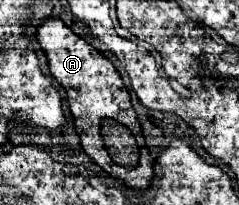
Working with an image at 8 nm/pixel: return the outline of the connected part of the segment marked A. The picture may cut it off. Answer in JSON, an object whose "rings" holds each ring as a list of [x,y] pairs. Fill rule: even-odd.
{"rings":[[[55,17],[45,19],[37,27],[37,35],[35,37],[37,37],[41,49],[45,51],[47,61],[49,61],[49,73],[67,91],[67,103],[69,103],[71,115],[75,119],[75,131],[81,137],[83,151],[99,167],[103,167],[111,177],[123,179],[125,185],[129,185],[133,189],[147,189],[153,173],[139,173],[139,171],[153,171],[153,159],[151,159],[151,155],[147,151],[145,151],[145,163],[141,159],[137,159],[137,165],[135,167],[121,167],[121,165],[113,163],[113,159],[109,155],[109,151],[115,153],[115,149],[123,149],[123,147],[135,145],[135,139],[137,139],[139,145],[143,145],[141,125],[137,121],[135,109],[133,109],[131,99],[129,99],[129,93],[127,93],[127,89],[125,89],[125,85],[121,81],[121,75],[117,73],[117,69],[113,67],[113,63],[109,59],[105,59],[85,39],[81,39],[79,35],[75,35],[61,19],[55,19]],[[105,117],[109,117],[109,121]],[[101,119],[105,119],[105,121],[101,123]],[[111,119],[115,119],[115,121],[111,121]]]}

